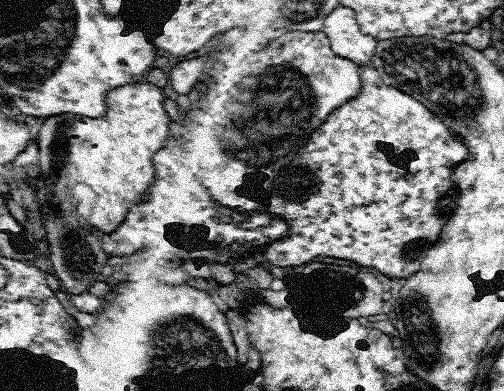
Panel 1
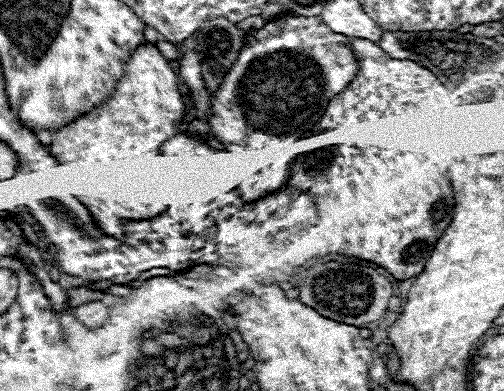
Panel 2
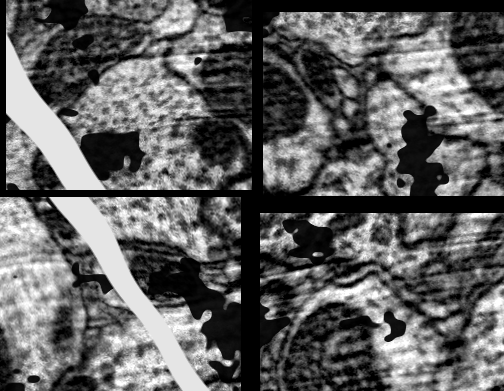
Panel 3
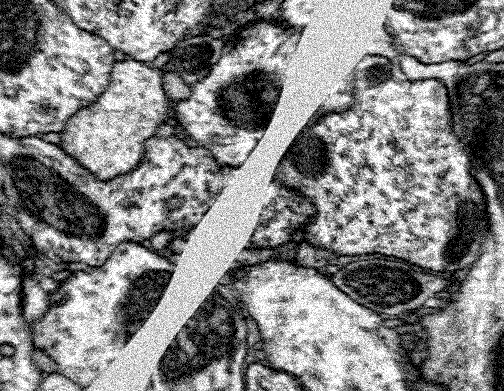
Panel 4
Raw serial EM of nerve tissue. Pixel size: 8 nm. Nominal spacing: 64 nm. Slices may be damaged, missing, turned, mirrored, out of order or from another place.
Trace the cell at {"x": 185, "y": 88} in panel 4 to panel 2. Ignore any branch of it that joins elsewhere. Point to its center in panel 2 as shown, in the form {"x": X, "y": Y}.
{"x": 190, "y": 75}

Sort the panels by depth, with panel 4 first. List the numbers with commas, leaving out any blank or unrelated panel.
4, 2, 3, 1

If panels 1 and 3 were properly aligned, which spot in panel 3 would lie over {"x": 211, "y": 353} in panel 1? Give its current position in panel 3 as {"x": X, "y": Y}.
{"x": 306, "y": 345}

